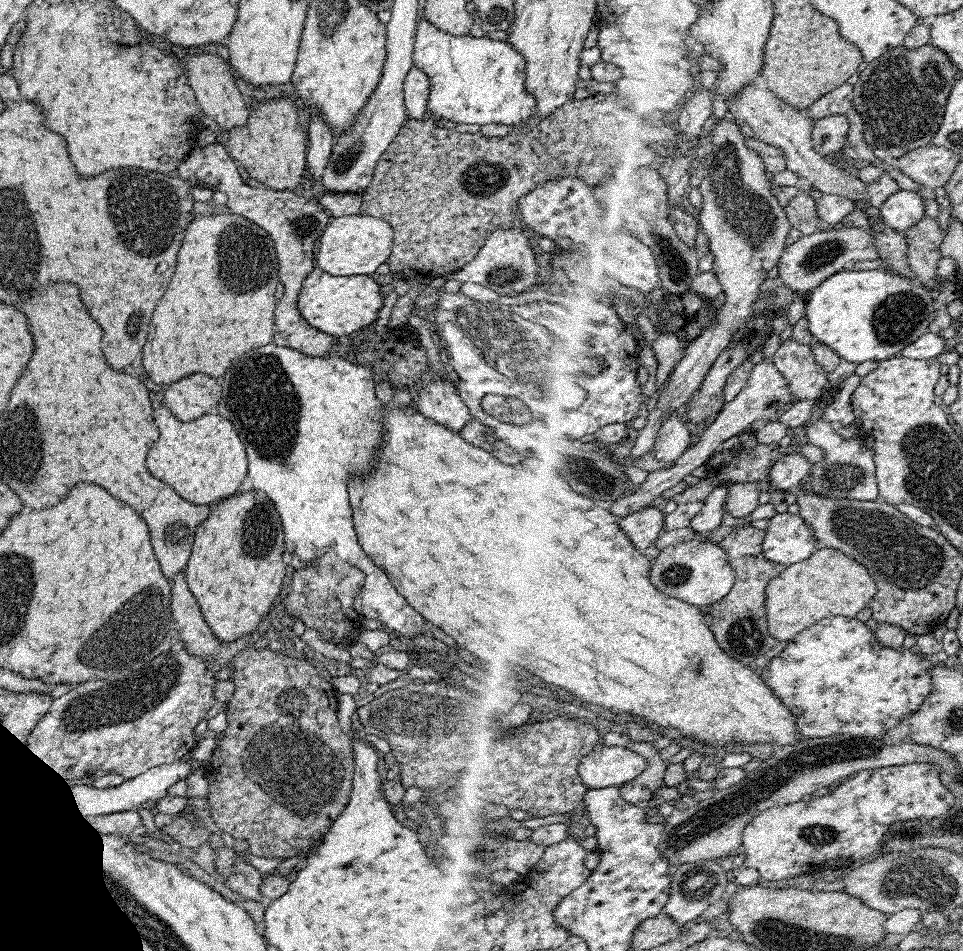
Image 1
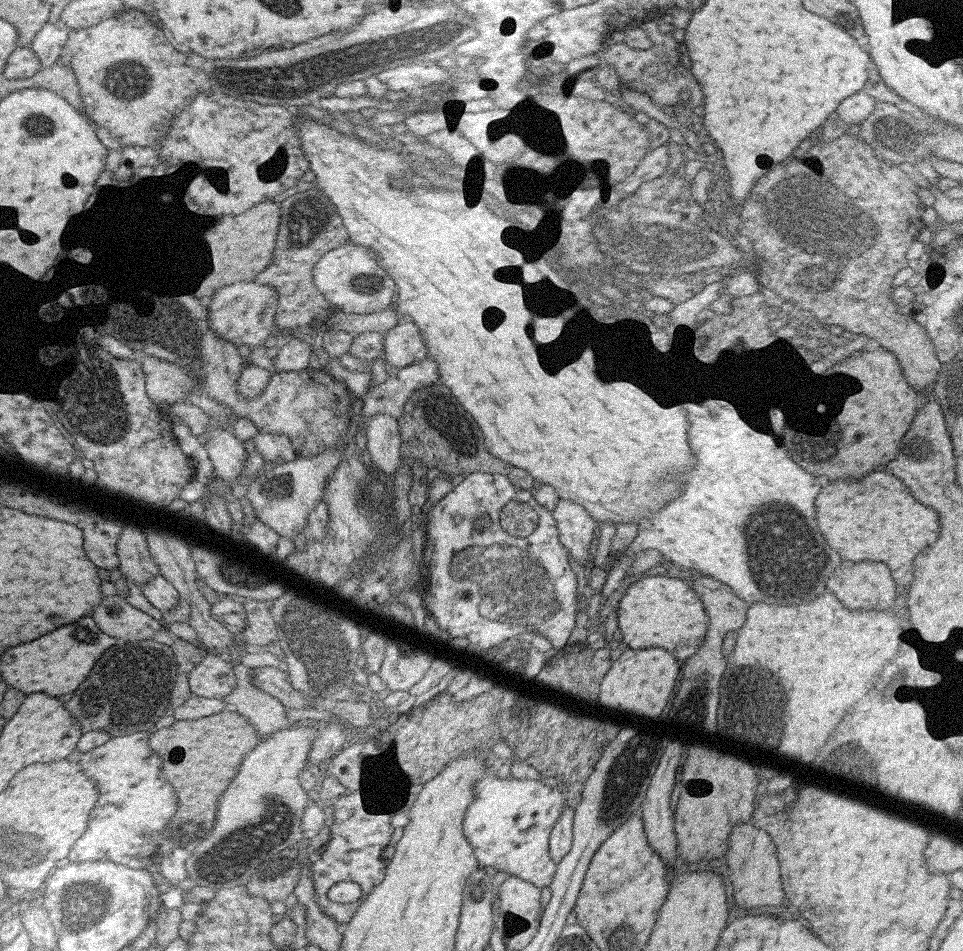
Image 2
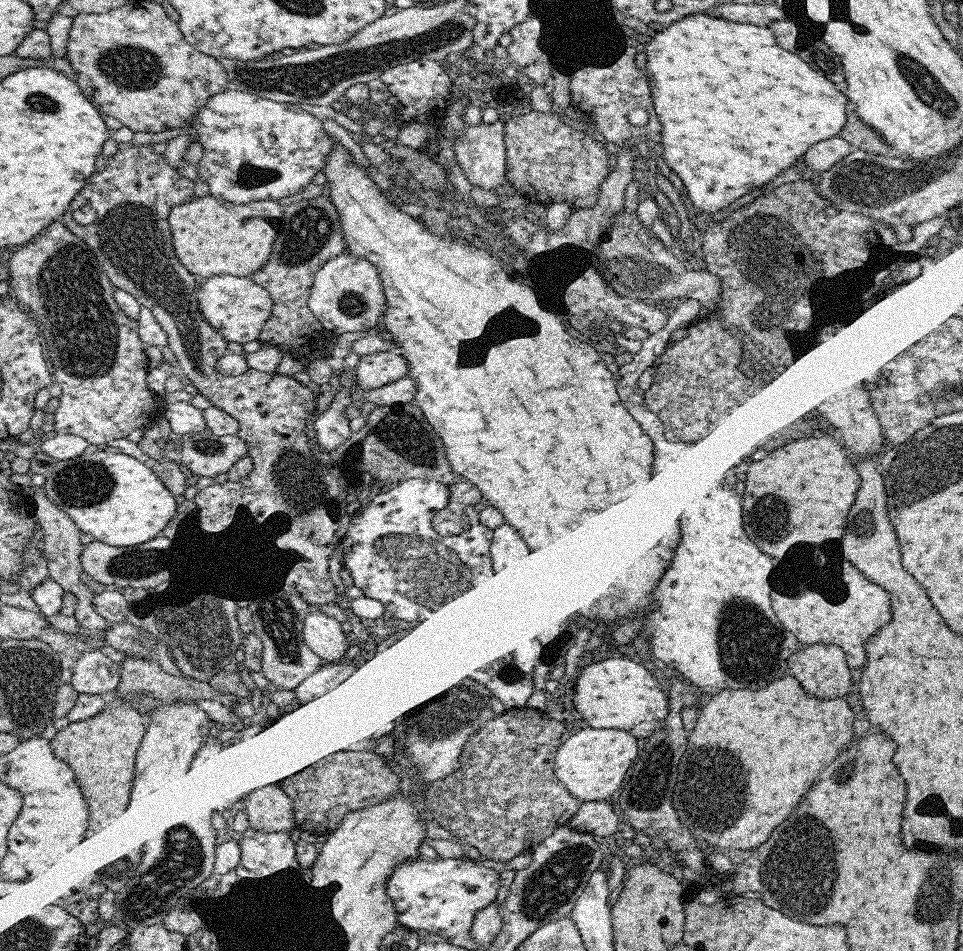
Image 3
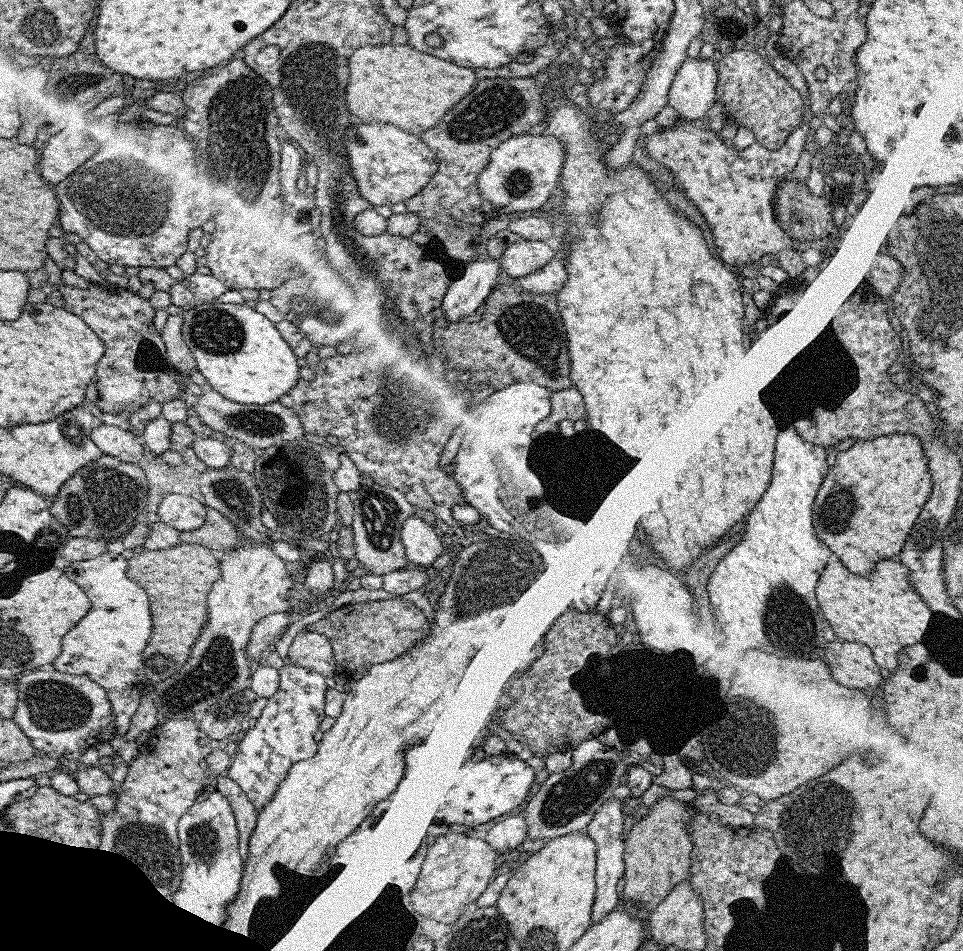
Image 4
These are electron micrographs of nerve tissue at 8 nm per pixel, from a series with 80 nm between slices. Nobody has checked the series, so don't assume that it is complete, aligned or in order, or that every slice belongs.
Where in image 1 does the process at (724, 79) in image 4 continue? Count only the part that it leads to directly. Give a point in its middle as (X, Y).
(531, 767)

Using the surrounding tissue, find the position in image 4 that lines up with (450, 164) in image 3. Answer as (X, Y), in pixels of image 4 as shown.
(657, 79)

